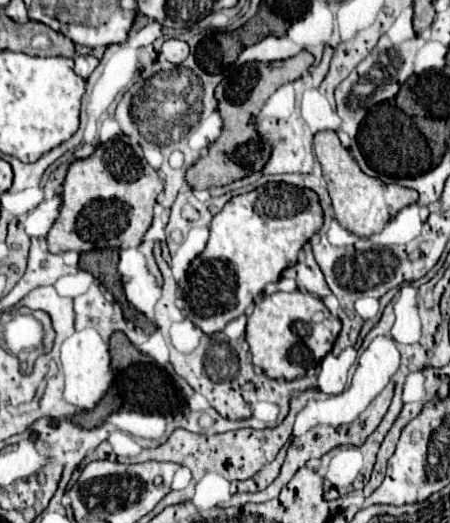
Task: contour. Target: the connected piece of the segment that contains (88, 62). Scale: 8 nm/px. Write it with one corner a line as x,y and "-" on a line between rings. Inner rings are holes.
77,55
75,57
75,73
83,79
87,79
91,75
91,71
97,67
99,59
95,55

